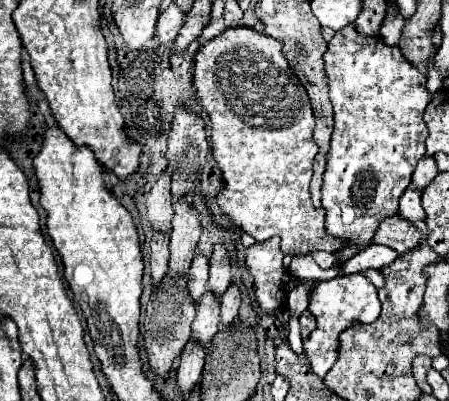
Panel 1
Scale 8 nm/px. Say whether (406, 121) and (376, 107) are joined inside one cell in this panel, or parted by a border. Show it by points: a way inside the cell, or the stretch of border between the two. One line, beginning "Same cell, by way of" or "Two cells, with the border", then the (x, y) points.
Same cell, by way of (405, 118)

